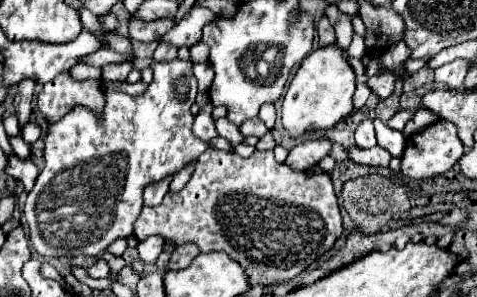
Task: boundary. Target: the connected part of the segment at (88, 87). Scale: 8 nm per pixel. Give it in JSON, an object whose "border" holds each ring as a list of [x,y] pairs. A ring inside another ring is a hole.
{"border":[[[61,72],[61,76],[55,76],[37,94],[37,108],[43,112],[47,122],[55,122],[65,116],[73,104],[101,108],[103,100],[105,92],[101,88],[101,80],[77,82],[67,72]]]}

